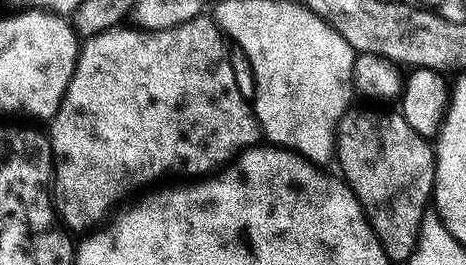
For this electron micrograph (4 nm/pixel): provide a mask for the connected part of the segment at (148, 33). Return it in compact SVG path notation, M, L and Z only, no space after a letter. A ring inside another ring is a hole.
M201 16L198 18L191 18L190 20L186 20L182 24L178 24L177 26L174 26L172 28L166 28L165 30L145 30L143 28L131 28L132 30L127 30L126 27L127 25L121 24L115 26L112 30L107 30L106 32L102 32L101 34L95 34L93 38L87 39L87 41L85 41L83 45L79 47L76 56L76 67L74 68L74 72L72 73L70 84L68 85L68 87L66 88L66 92L64 93L62 104L58 108L58 112L50 119L50 126L52 126L52 130L50 129L50 141L52 143L52 156L53 159L55 159L54 205L59 221L63 223L63 225L67 227L69 231L72 232L75 232L75 230L84 230L83 232L88 232L93 228L99 227L101 223L103 223L105 219L109 217L109 215L107 216L107 214L110 213L111 210L114 209L115 206L118 205L119 202L127 196L127 194L134 193L135 190L139 188L139 186L150 185L151 182L155 180L155 178L162 177L163 174L167 172L167 170L173 170L173 172L176 174L189 174L189 179L192 180L199 179L201 176L211 175L213 172L227 166L228 163L231 162L232 159L235 158L241 150L247 150L248 147L257 145L257 143L259 143L262 138L260 122L258 119L256 119L256 112L253 103L249 101L249 99L247 102L247 100L244 99L243 92L240 91L240 82L238 79L236 79L236 70L234 67L232 67L231 60L228 59L229 43L226 41L225 35L222 33L220 27L217 26L215 17Z

